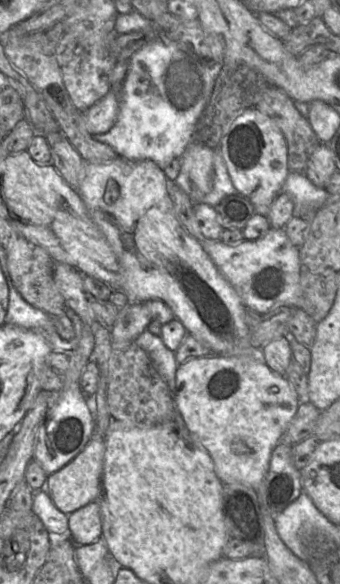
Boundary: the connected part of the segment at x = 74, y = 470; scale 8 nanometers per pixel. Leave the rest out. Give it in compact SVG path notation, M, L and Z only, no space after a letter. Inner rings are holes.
M105 376L99 377L95 394L87 396L87 405L94 416L94 433L85 448L66 466L48 476L45 489L54 505L69 515L81 507L93 502L99 495L100 479L103 471L105 436L110 426L110 413L107 404Z

